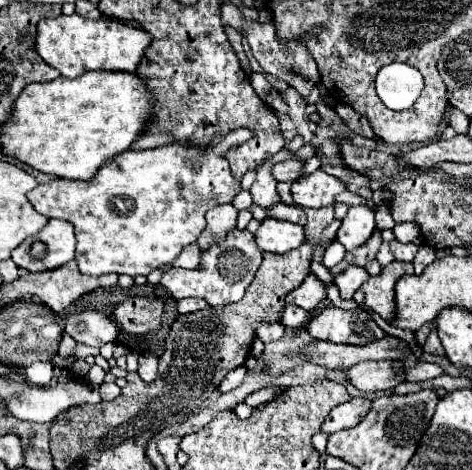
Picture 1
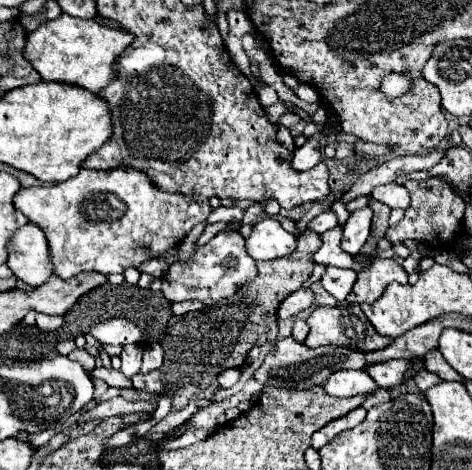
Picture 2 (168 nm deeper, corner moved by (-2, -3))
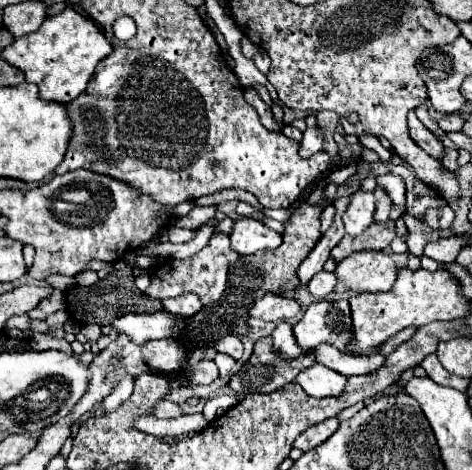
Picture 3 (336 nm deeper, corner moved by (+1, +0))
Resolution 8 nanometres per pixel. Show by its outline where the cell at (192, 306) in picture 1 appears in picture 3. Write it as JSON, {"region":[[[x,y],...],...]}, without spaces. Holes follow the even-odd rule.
{"region":[[[184,293],[180,297],[167,298],[162,301],[164,309],[166,311],[172,311],[172,313],[178,313],[182,317],[192,317],[194,313],[200,311],[202,303],[196,295],[192,293]]]}

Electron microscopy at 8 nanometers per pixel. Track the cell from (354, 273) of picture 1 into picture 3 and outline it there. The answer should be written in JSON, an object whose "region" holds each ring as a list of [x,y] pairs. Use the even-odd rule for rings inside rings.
{"region":[[[320,271],[312,277],[312,281],[308,283],[308,291],[316,297],[316,299],[322,299],[324,295],[332,293],[334,291],[334,285],[336,285],[336,277],[328,271]]]}

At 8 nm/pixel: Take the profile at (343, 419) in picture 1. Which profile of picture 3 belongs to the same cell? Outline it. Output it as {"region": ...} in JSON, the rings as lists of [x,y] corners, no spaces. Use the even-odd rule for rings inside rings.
{"region":[[[326,419],[324,423],[318,423],[318,425],[312,425],[310,429],[306,429],[296,441],[294,441],[294,447],[302,449],[302,451],[310,451],[318,445],[322,445],[334,431],[338,429],[338,419]]]}

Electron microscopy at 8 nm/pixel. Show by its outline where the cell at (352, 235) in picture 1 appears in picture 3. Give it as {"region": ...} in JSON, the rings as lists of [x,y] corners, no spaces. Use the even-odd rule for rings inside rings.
{"region":[[[356,189],[350,195],[350,203],[348,203],[348,207],[346,207],[344,215],[342,215],[346,233],[350,233],[350,235],[362,233],[374,221],[372,219],[374,211],[376,211],[376,197],[374,197],[374,193]]]}

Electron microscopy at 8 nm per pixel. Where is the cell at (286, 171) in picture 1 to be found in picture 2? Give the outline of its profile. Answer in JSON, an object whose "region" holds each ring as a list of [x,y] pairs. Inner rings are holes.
{"region":[[[311,138],[293,152],[291,168],[297,172],[305,172],[305,170],[311,170],[319,162],[321,162],[321,144]]]}

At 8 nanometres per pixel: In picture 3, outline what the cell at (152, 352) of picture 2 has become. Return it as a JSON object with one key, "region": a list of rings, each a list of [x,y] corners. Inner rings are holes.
{"region":[[[124,377],[122,383],[102,401],[102,409],[104,409],[104,415],[106,413],[112,413],[114,409],[118,409],[132,393],[132,387],[134,387],[134,377]]]}

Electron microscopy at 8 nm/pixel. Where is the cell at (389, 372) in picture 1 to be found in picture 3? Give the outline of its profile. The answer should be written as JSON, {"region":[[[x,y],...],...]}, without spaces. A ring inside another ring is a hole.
{"region":[[[310,365],[308,369],[300,371],[294,379],[310,397],[330,397],[342,393],[346,385],[346,377],[326,369],[324,365]]]}

